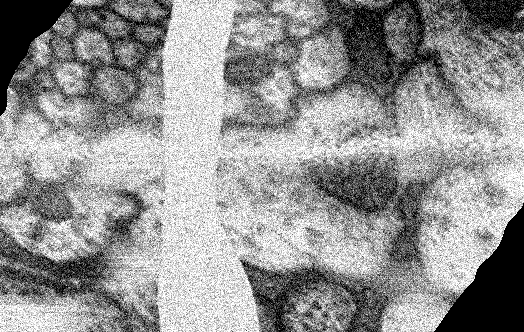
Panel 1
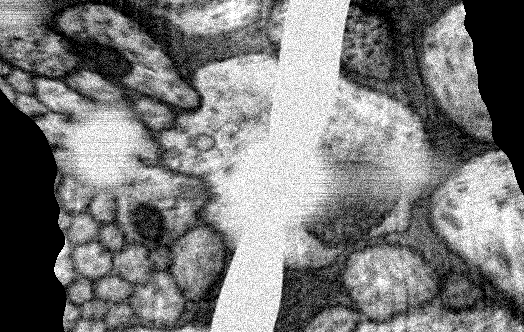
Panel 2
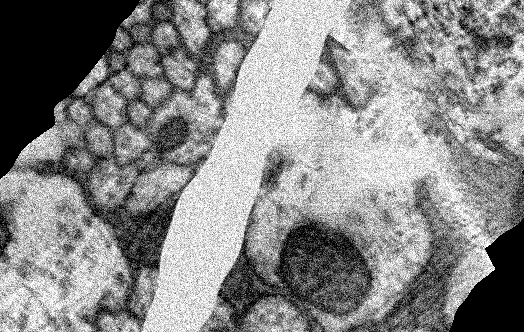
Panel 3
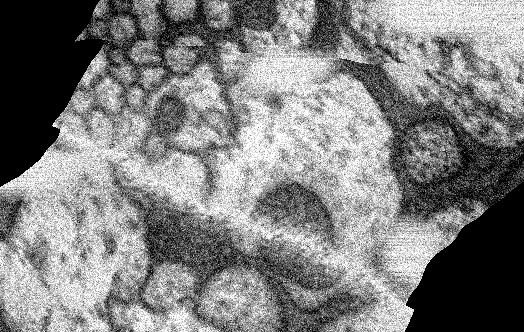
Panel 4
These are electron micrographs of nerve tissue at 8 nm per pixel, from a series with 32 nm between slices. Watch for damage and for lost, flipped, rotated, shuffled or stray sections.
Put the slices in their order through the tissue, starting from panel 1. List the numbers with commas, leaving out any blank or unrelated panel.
1, 4, 3, 2

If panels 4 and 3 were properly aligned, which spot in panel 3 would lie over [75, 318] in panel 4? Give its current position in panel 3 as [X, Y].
[57, 318]

